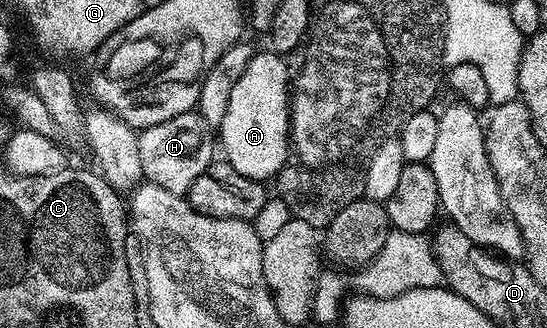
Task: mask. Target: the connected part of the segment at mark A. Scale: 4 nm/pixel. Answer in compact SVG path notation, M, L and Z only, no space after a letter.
M256 51L233 86L225 118L217 128L222 155L245 178L270 181L270 176L284 171L287 156L289 160L289 76L287 80L287 64L283 60L286 59L278 52Z

